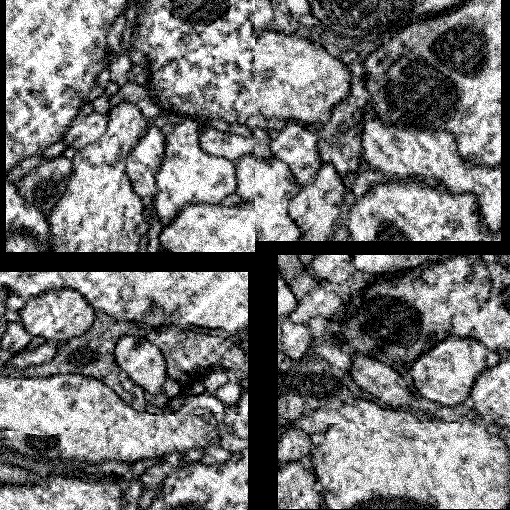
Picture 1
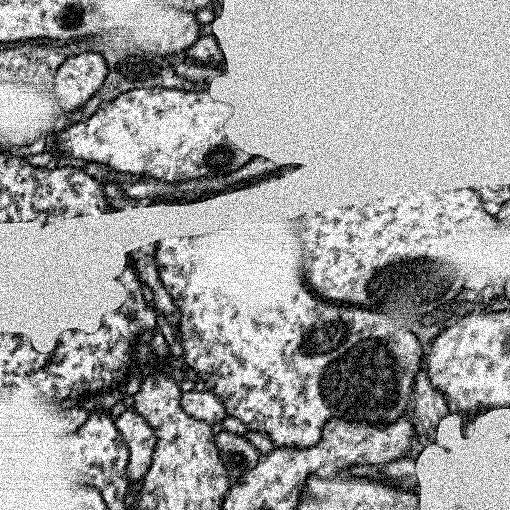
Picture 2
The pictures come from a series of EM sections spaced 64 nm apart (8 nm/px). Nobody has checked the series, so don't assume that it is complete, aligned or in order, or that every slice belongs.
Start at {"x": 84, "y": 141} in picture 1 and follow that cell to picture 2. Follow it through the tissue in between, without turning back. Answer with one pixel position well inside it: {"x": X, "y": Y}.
{"x": 202, "y": 405}

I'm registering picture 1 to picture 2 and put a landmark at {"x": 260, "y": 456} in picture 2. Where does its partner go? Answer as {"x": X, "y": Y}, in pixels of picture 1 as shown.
{"x": 22, "y": 187}

